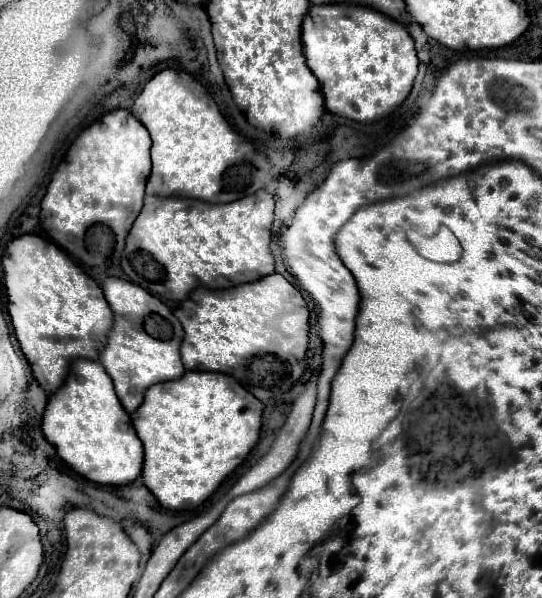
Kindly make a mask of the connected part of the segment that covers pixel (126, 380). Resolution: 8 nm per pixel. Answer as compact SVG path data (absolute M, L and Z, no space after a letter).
M107 277L103 281L103 293L115 315L115 323L109 333L109 343L101 353L101 365L113 379L115 393L123 409L133 415L139 409L149 385L155 385L157 381L175 381L185 373L179 355L183 327L165 303L161 303L139 285Z

